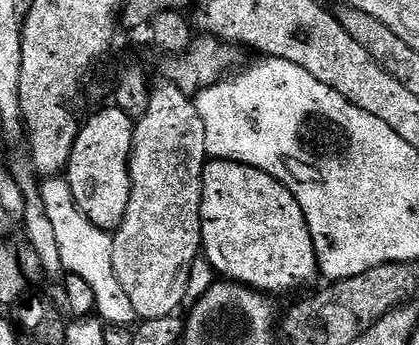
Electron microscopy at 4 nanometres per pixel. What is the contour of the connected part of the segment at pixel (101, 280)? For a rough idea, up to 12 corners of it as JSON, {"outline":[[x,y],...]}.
{"outline":[[61,176],[41,186],[61,260],[96,296],[104,323],[130,327],[112,235],[86,218]]}

